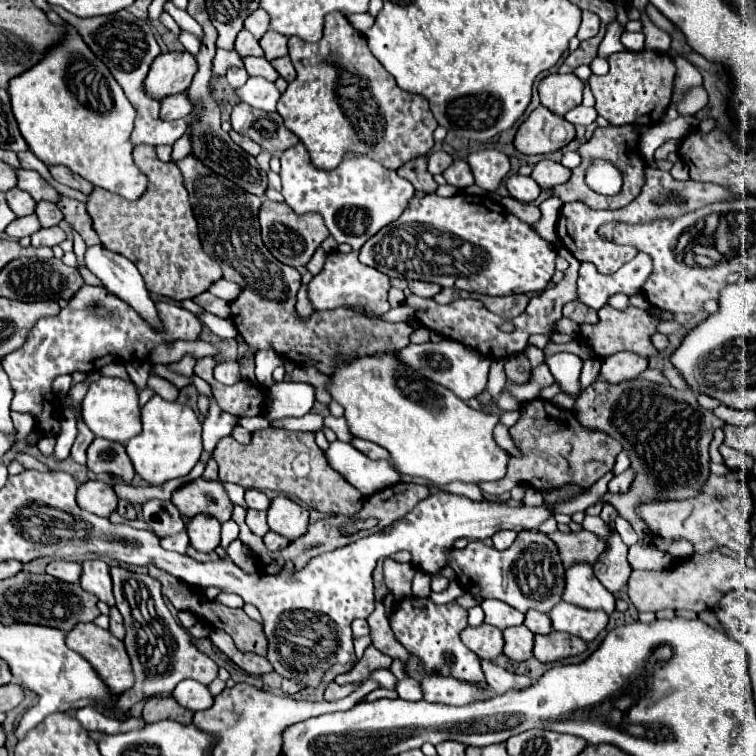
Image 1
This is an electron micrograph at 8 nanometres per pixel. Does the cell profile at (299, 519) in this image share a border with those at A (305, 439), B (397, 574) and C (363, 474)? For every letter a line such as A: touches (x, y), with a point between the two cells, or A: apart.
A: touches (285, 495)
B: apart
C: apart

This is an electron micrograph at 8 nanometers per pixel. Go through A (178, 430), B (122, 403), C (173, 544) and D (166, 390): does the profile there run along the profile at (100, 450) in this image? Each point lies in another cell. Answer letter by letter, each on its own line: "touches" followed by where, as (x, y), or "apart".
A: touches (129, 458)
B: touches (109, 439)
C: apart
D: apart

